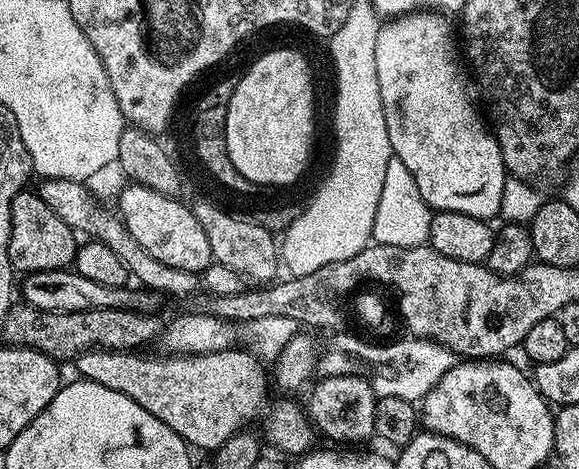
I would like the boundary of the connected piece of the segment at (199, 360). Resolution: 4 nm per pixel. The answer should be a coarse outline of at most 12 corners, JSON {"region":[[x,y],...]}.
{"region":[[247,348],[88,349],[74,366],[215,451],[260,413]]}

